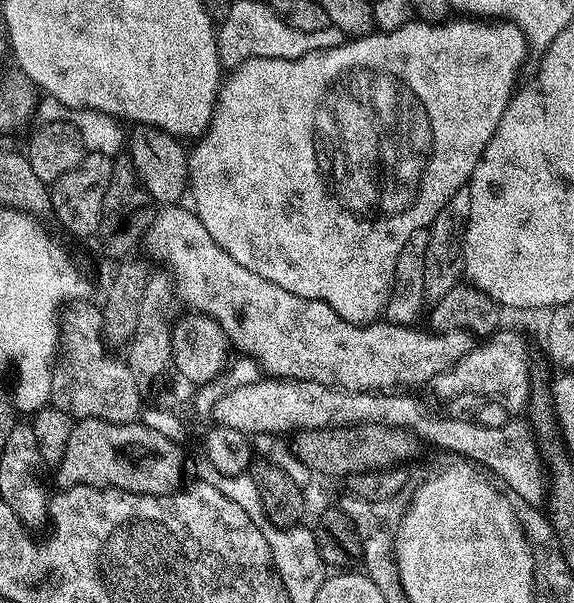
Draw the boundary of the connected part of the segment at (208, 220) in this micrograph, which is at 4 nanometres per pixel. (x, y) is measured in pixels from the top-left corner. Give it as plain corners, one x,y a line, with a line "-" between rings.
458,18
455,24
450,23
427,24
425,22
411,22
400,26
400,30
350,38
334,48
321,48
296,58
248,58
245,62
238,65
237,68
233,69
223,79
219,87
218,98
214,106
214,116
211,117
210,124
207,125
206,131
202,133
200,139
195,143
199,144
195,146
194,152
192,148
192,151
189,153
190,183
188,185
188,196
189,199
194,199
192,208
193,211
197,212
200,222
204,222
204,230
208,230
208,234
212,234
212,238
216,243
232,258
236,258
236,262
240,266
245,266
247,270
252,270
252,274
260,274
260,278
268,278
268,282
276,282
276,286
280,286
300,298
322,300
328,306
332,306
336,310
336,314
340,314
340,318
344,318
353,324
375,323
385,313
386,303
390,297
390,292
394,288
396,258
400,258
400,250
404,250
404,242
408,242
408,238
412,238
412,234
416,234
416,230
421,228
429,229
430,223
436,218
436,214
440,214
440,210
444,210
444,202
448,202
448,198
452,198
452,194
456,194
456,190
469,185
470,176
476,170
476,162
480,162
480,158
484,154
492,134
496,134
496,126
500,126
500,118
504,118
504,110
508,106
511,96
516,91
514,75
518,71
520,73
523,71
524,63
528,58
526,39
515,24
509,22
475,22
470,18

